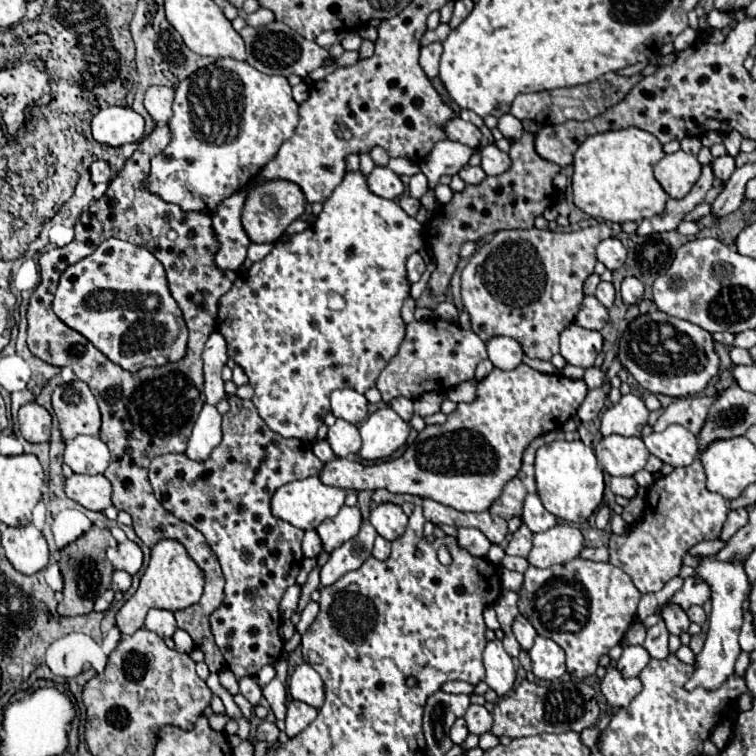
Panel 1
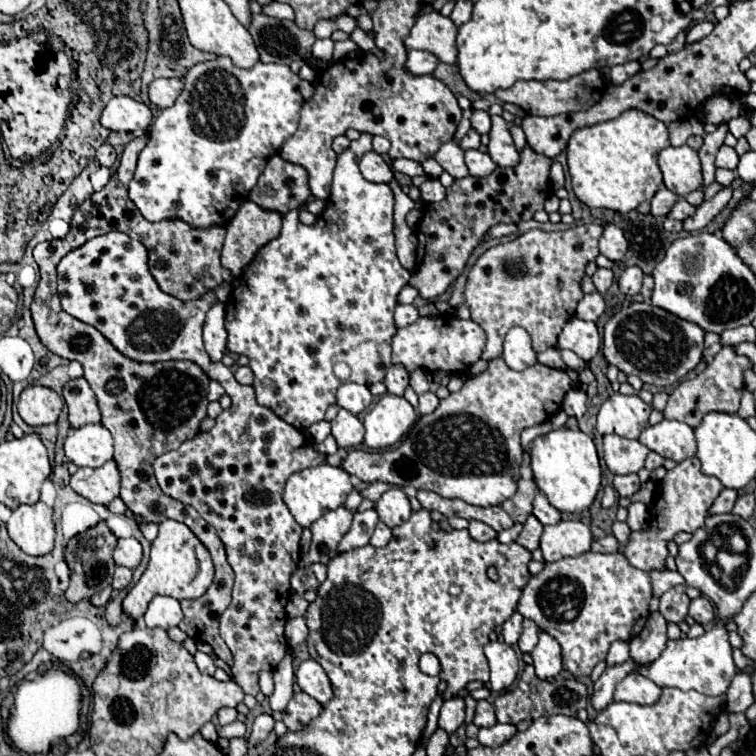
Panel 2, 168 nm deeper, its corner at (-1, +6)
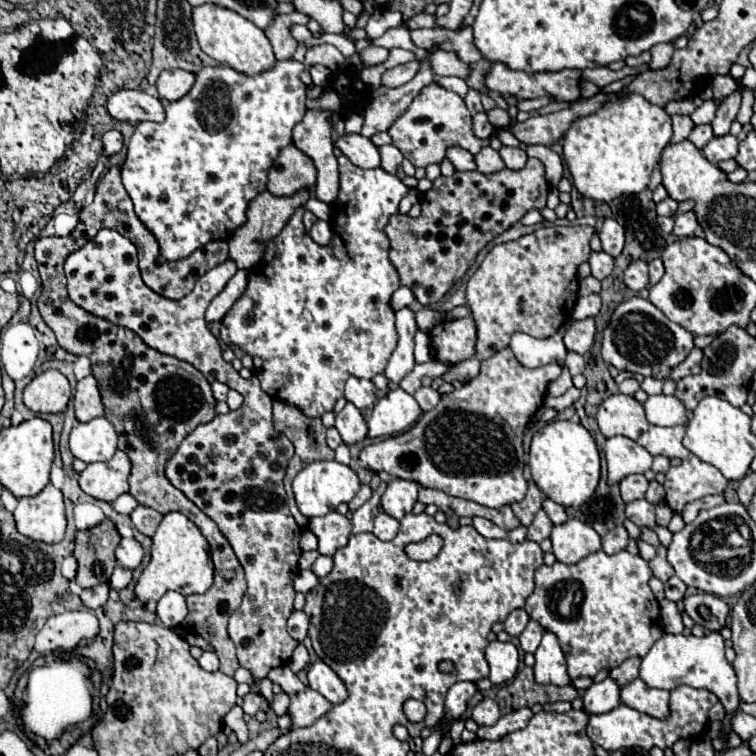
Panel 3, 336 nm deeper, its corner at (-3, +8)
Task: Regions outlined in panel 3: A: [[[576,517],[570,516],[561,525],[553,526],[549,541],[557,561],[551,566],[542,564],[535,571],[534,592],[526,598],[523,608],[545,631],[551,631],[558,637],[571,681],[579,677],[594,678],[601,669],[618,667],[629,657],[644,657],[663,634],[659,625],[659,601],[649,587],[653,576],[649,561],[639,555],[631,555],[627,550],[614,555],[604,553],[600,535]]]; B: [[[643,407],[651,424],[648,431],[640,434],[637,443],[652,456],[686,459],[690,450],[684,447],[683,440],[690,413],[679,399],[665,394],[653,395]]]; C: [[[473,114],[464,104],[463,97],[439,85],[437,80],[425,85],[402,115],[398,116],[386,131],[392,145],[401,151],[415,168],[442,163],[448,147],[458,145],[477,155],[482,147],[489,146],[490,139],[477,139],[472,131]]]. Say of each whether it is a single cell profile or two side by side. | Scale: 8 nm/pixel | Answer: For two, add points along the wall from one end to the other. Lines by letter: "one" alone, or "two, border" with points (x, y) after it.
A: two, border (600, 550), (596, 550), (574, 563), (568, 564), (557, 561)
B: two, border (651, 424), (661, 426), (679, 423), (686, 424)
C: one

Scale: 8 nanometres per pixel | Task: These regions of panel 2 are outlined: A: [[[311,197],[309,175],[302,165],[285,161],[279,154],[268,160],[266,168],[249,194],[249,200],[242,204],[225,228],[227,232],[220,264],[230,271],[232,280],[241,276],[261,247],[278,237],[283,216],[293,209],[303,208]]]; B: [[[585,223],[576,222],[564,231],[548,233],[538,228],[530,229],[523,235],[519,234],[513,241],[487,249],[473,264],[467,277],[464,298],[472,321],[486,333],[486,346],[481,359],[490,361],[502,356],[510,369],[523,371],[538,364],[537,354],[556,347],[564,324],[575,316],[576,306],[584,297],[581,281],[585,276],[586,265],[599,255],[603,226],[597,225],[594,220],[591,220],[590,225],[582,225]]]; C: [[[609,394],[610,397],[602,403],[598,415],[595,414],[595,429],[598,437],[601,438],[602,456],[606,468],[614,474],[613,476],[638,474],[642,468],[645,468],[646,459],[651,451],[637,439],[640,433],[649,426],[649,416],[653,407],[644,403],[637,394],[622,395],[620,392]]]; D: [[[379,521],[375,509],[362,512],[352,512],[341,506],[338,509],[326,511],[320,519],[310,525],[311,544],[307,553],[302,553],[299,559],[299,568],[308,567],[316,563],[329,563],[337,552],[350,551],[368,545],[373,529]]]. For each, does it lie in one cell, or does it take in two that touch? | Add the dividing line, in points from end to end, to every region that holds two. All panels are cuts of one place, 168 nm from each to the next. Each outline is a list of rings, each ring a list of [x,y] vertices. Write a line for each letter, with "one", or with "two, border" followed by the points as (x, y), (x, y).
A: two, border (248, 200), (253, 200), (267, 210), (275, 210), (282, 216)
B: two, border (537, 353), (531, 346), (528, 333), (517, 325), (505, 335), (502, 341), (501, 355)
C: two, border (600, 437), (603, 434), (615, 433), (625, 438), (636, 440)
D: two, border (354, 513), (349, 528), (339, 540), (336, 547), (337, 551)

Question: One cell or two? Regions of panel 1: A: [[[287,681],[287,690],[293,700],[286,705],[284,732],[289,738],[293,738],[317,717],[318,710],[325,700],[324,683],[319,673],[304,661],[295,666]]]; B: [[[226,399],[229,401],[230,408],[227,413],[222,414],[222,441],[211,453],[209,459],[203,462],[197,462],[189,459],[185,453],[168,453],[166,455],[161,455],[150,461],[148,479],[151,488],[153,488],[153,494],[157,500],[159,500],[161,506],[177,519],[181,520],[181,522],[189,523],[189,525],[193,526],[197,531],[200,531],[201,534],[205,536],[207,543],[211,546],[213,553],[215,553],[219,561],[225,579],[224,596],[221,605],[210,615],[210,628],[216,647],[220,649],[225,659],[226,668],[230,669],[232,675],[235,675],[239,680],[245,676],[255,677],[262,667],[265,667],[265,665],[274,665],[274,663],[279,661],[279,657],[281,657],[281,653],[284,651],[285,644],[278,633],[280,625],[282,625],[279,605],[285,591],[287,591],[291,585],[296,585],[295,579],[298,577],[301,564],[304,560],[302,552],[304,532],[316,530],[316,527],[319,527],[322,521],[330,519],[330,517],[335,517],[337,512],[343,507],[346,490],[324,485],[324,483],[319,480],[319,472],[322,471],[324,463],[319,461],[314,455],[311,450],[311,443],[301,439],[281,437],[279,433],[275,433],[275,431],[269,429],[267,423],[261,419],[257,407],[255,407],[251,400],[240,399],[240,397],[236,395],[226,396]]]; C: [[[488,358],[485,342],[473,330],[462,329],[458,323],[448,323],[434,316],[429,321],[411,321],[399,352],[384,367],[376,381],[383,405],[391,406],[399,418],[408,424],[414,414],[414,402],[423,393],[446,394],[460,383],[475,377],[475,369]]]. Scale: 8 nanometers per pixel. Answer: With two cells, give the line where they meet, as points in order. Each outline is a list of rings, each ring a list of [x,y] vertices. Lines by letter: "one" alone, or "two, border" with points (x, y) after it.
A: two, border (293, 700), (301, 700), (318, 709)
B: two, border (317, 476), (307, 476), (287, 482), (269, 500), (269, 511), (274, 516), (304, 531)
C: two, border (413, 402), (405, 396), (398, 396), (390, 403), (391, 405)

